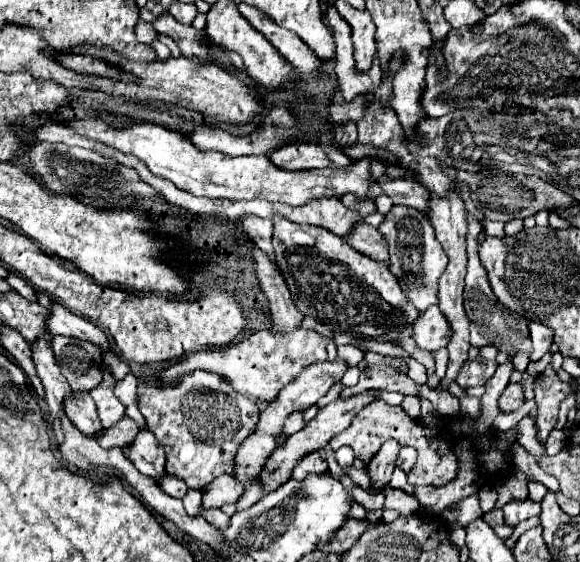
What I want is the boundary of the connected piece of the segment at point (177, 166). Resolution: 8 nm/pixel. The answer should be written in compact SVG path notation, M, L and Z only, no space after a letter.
M89 117L89 119L73 119L61 125L79 135L95 139L107 147L113 147L121 153L139 157L139 161L143 161L153 175L169 179L179 189L191 191L193 195L203 195L203 197L225 197L235 201L265 199L265 201L279 201L287 205L305 205L311 199L321 199L321 197L341 199L347 193L355 193L361 199L367 199L369 187L375 183L371 177L373 159L367 159L367 157L353 160L352 164L343 169L325 167L325 169L309 169L309 171L285 171L285 169L277 169L267 155L229 157L215 151L203 153L195 149L191 141L185 139L181 133L169 131L155 123L133 123L131 127L115 129L99 117Z

